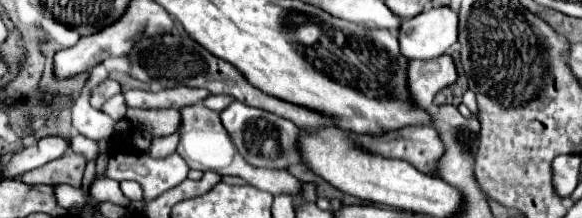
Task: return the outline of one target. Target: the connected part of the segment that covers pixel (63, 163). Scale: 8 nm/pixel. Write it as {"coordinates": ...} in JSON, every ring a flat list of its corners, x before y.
{"coordinates":[[69,153,63,155,39,169,33,169,31,173,27,173,25,177,21,177,25,183,67,183,71,187,81,187,81,179,83,179,83,171,85,171,85,159,81,155]]}

